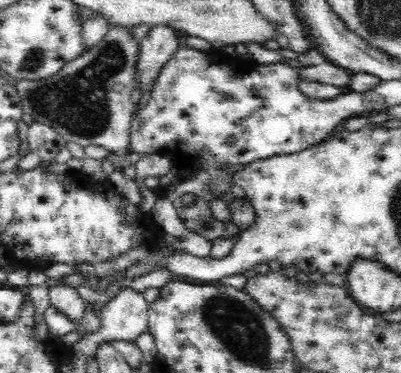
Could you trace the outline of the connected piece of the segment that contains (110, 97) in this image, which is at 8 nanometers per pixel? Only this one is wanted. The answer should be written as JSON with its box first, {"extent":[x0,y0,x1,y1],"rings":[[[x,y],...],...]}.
{"extent":[16,26,138,153],"rings":[[[119,26],[110,28],[98,43],[89,47],[81,56],[66,63],[52,77],[36,82],[17,81],[16,90],[20,96],[25,117],[55,129],[67,142],[73,141],[82,147],[93,143],[105,147],[110,153],[121,152],[129,145],[129,125],[132,121],[130,112],[135,106],[130,100],[130,95],[135,89],[133,75],[135,59],[138,55],[138,39],[128,38],[129,29],[130,27]]]}

